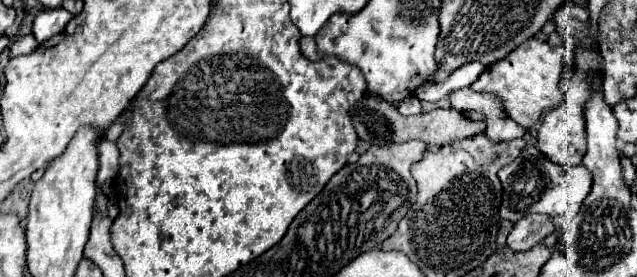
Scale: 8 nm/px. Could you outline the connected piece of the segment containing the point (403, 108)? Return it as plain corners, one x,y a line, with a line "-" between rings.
414,95
406,97
404,101
400,101
400,103
398,103
398,111
400,111
402,115
418,115
418,113
422,113
420,99
418,99
418,97
414,97

